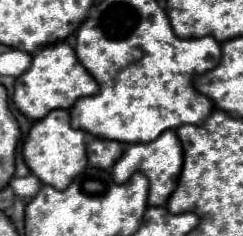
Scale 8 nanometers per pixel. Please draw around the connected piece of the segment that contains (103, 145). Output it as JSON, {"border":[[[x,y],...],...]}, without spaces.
{"border":[[[93,139],[87,145],[89,163],[97,169],[109,169],[117,157],[121,157],[123,145],[119,141],[107,141],[107,139]]]}

